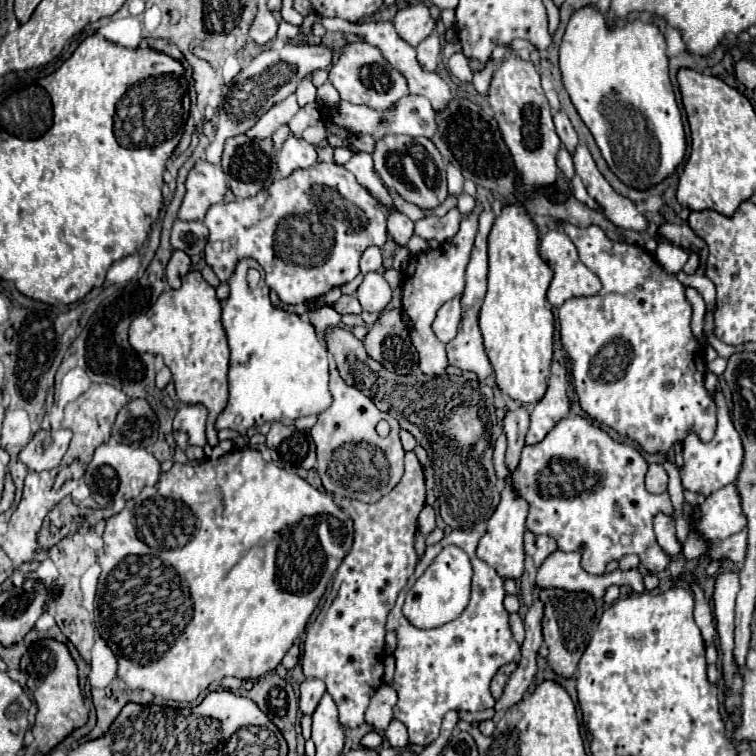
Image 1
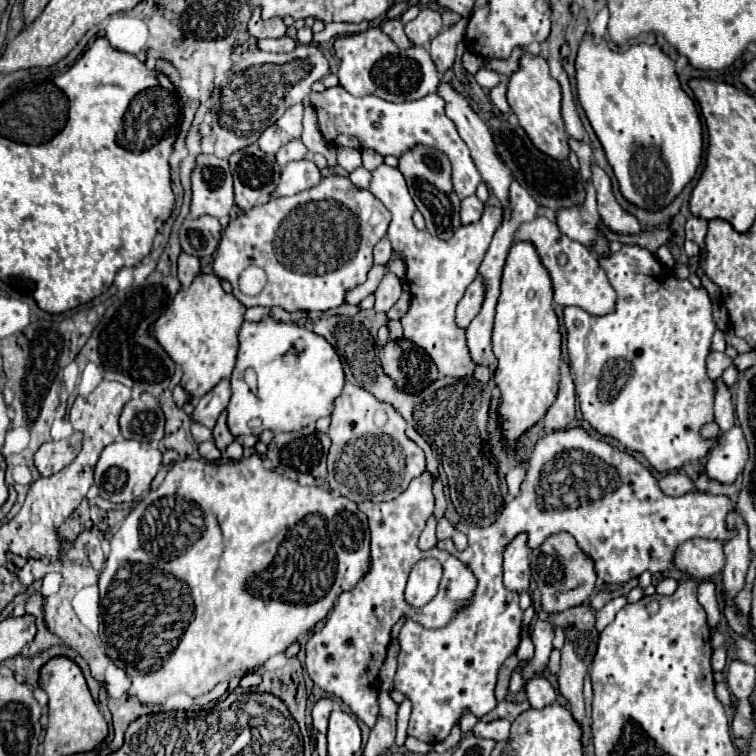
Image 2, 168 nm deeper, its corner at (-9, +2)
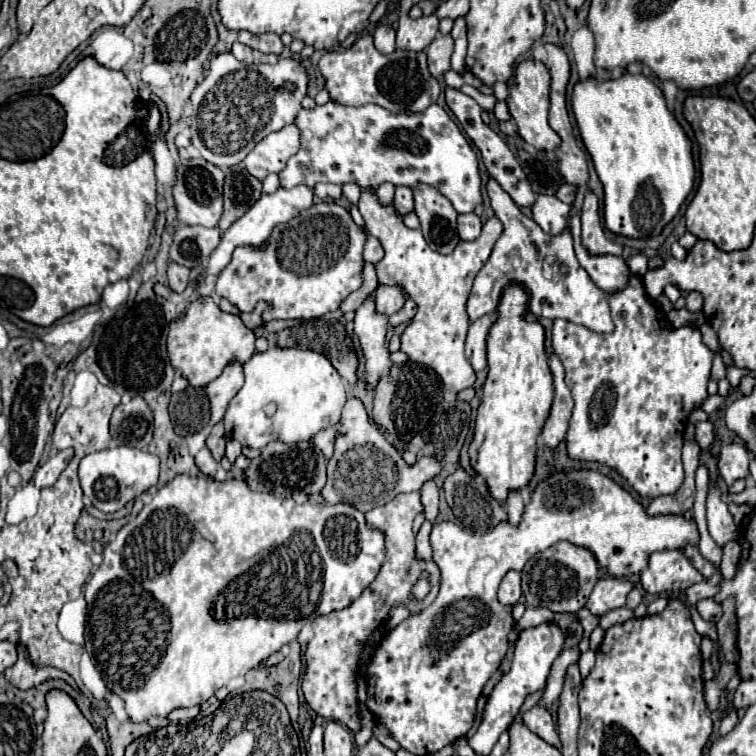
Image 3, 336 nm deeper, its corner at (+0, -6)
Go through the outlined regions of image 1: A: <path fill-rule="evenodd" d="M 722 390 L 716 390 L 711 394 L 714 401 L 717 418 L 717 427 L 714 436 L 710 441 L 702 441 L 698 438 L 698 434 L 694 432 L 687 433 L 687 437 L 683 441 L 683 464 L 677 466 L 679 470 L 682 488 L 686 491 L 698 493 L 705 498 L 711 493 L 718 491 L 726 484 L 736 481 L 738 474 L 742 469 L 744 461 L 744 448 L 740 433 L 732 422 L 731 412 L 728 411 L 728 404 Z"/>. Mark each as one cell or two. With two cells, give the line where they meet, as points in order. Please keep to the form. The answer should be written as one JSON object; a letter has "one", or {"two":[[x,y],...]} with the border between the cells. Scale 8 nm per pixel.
{"A":"one"}

